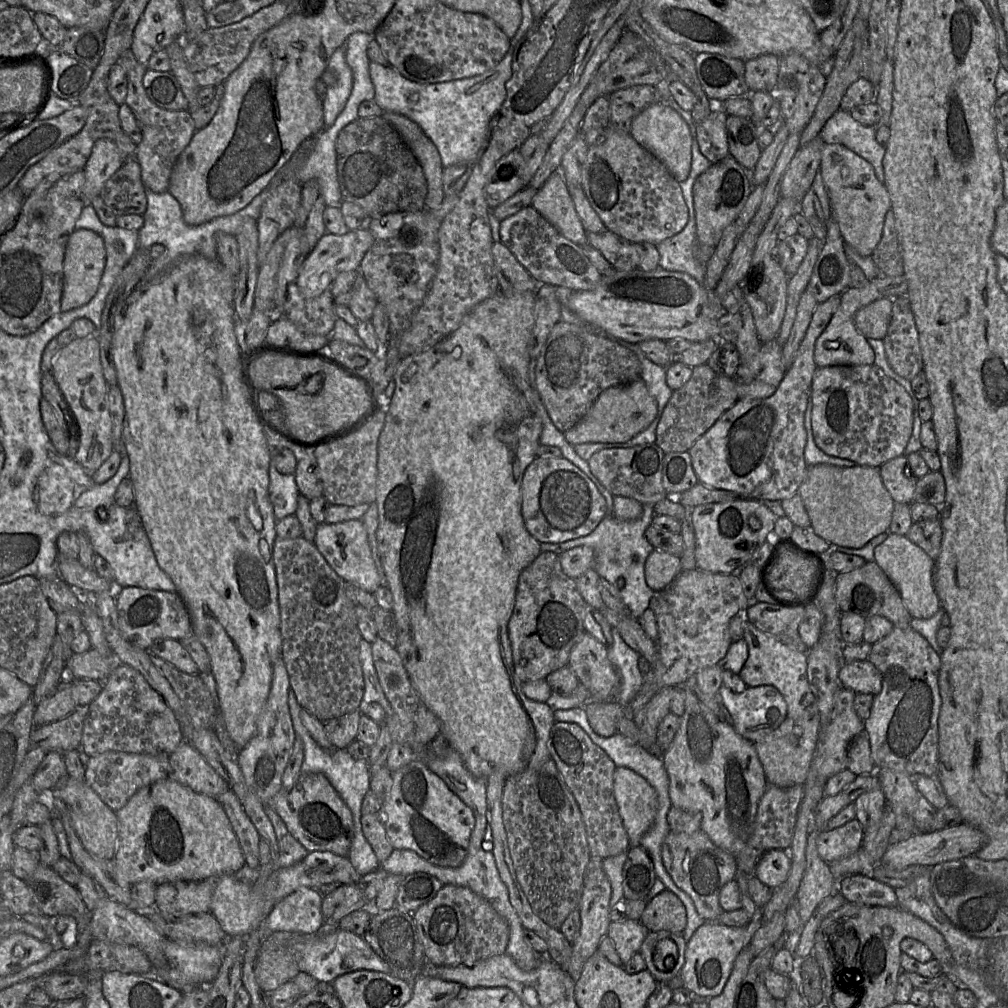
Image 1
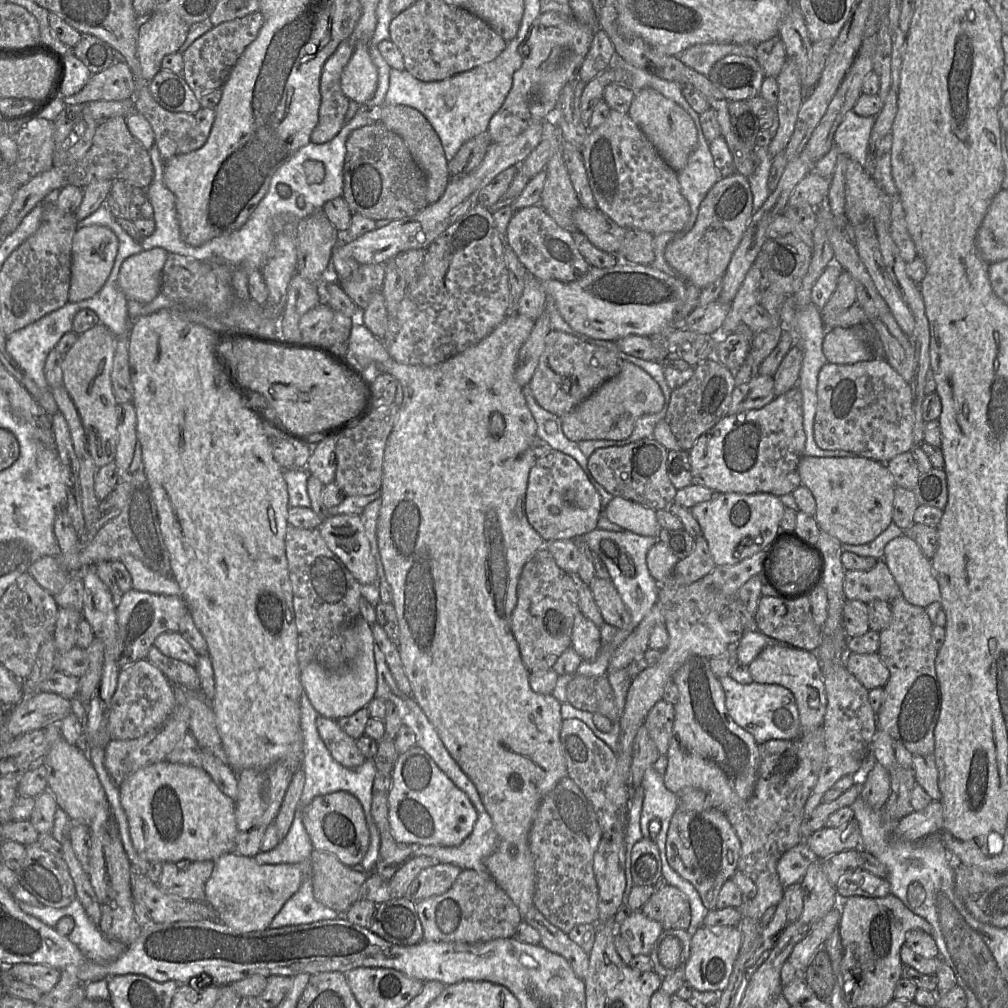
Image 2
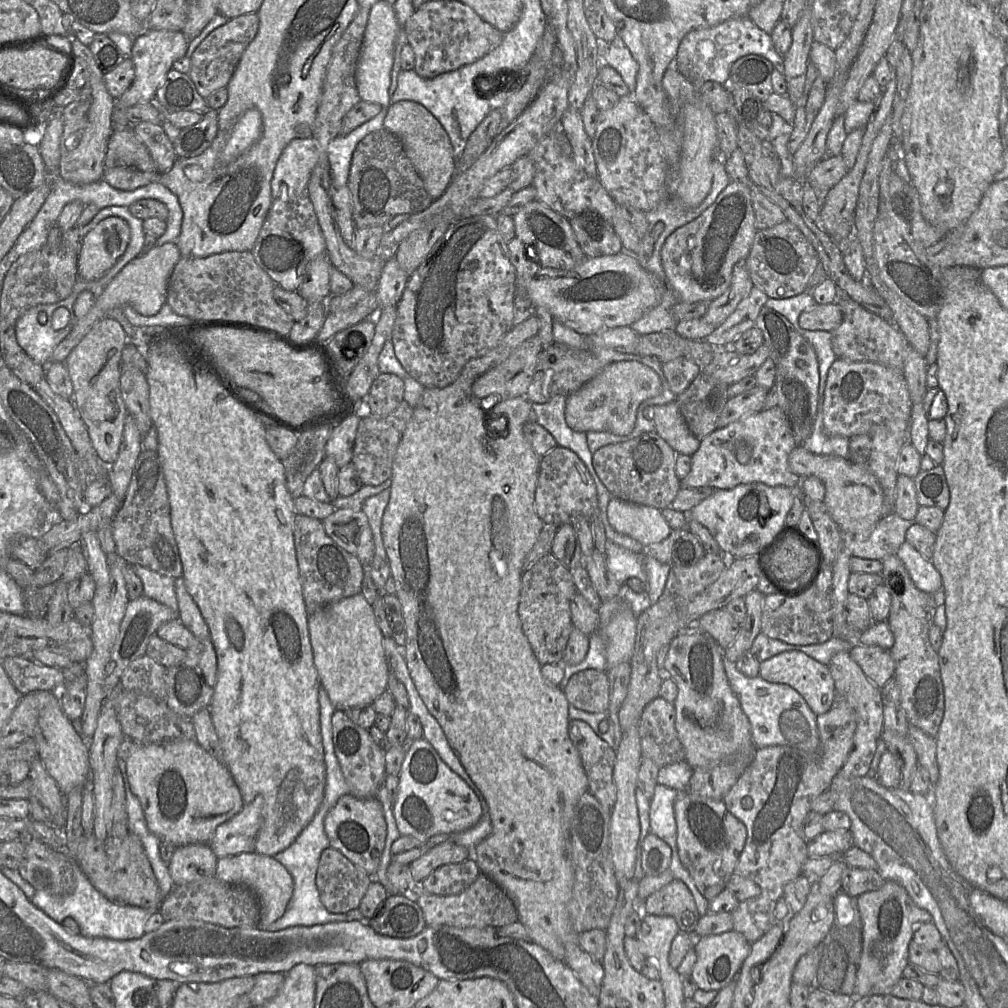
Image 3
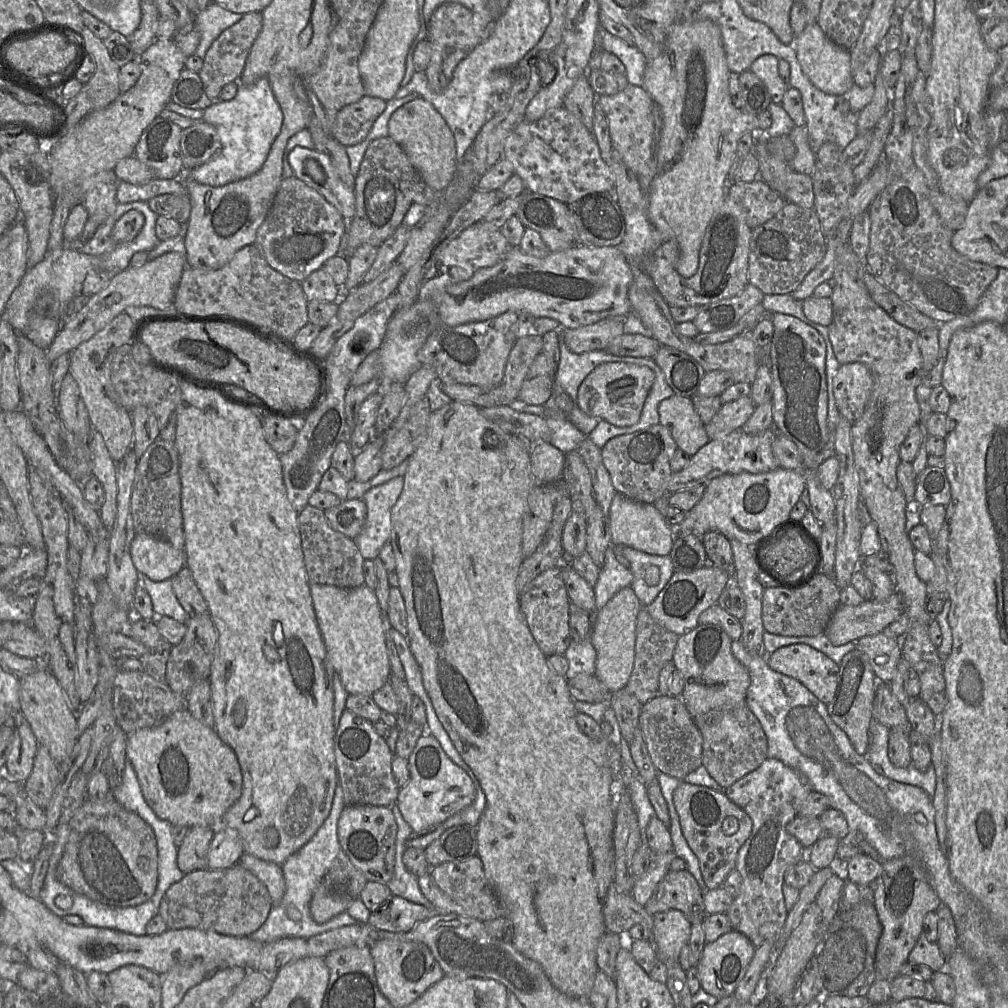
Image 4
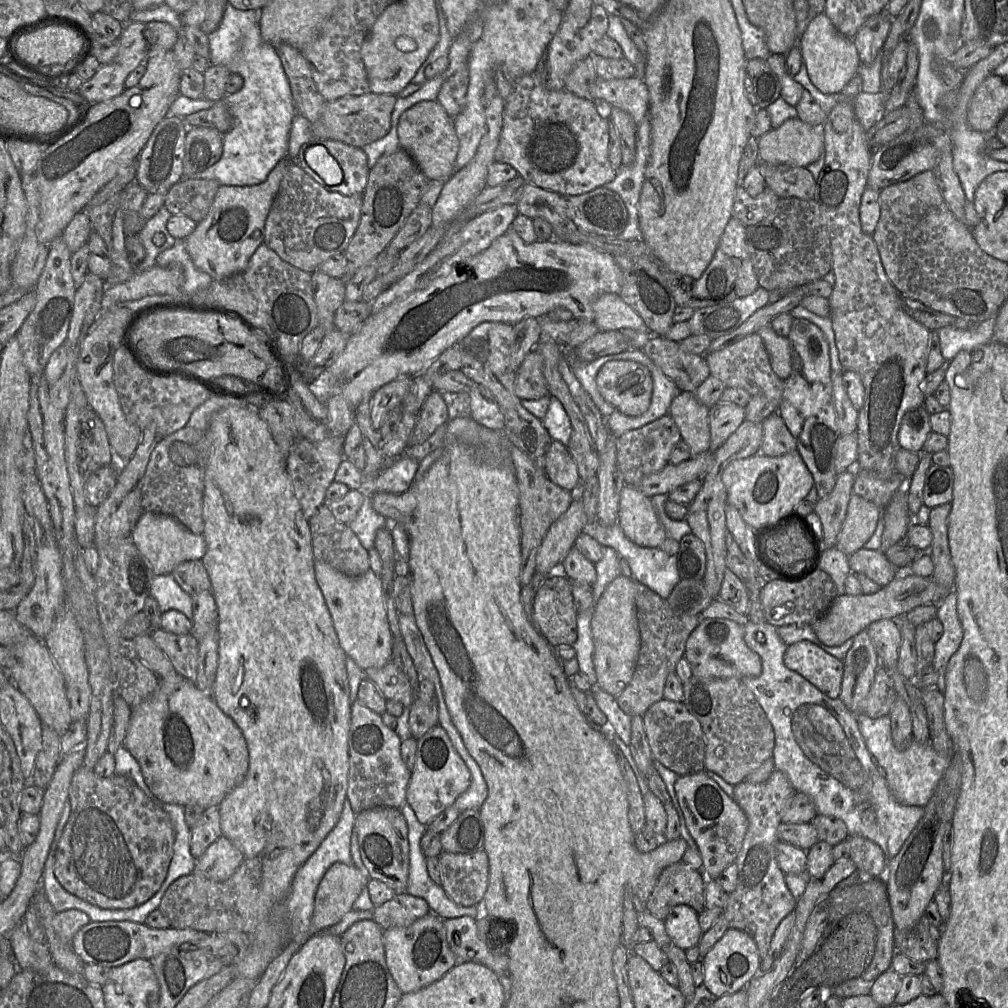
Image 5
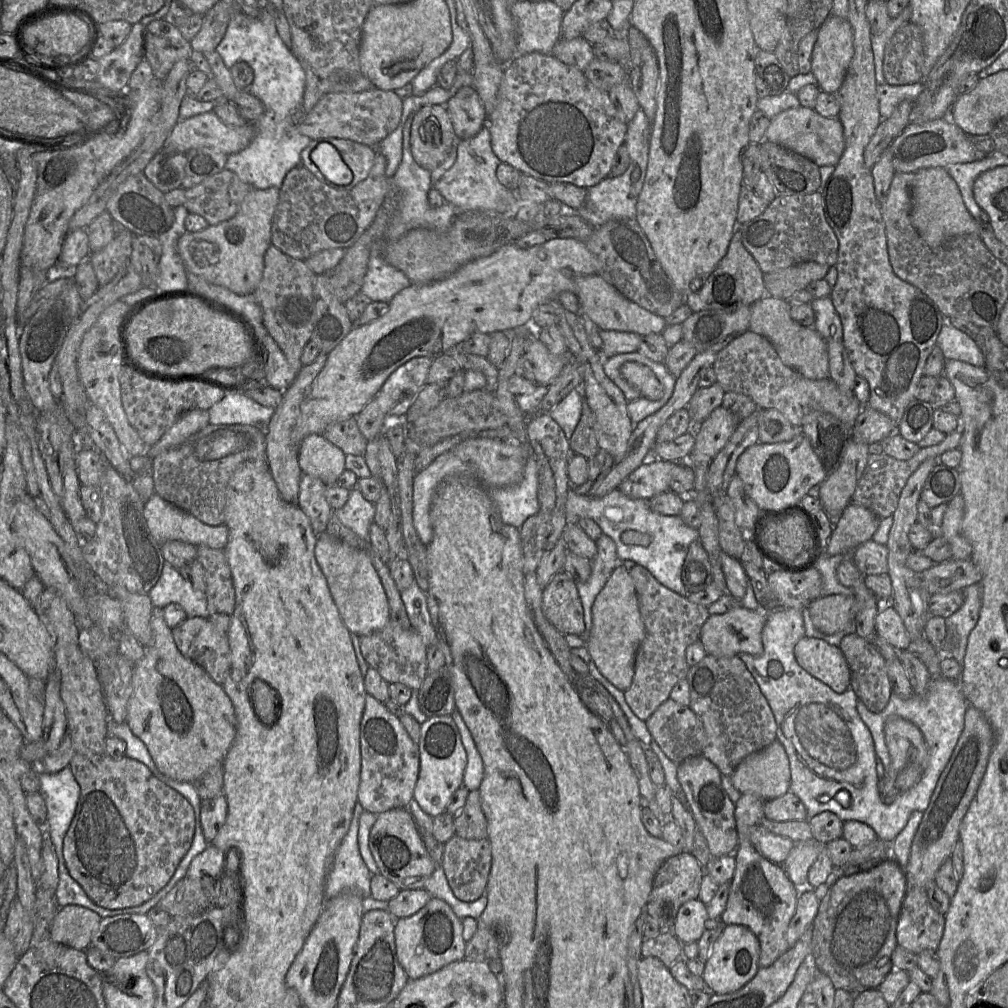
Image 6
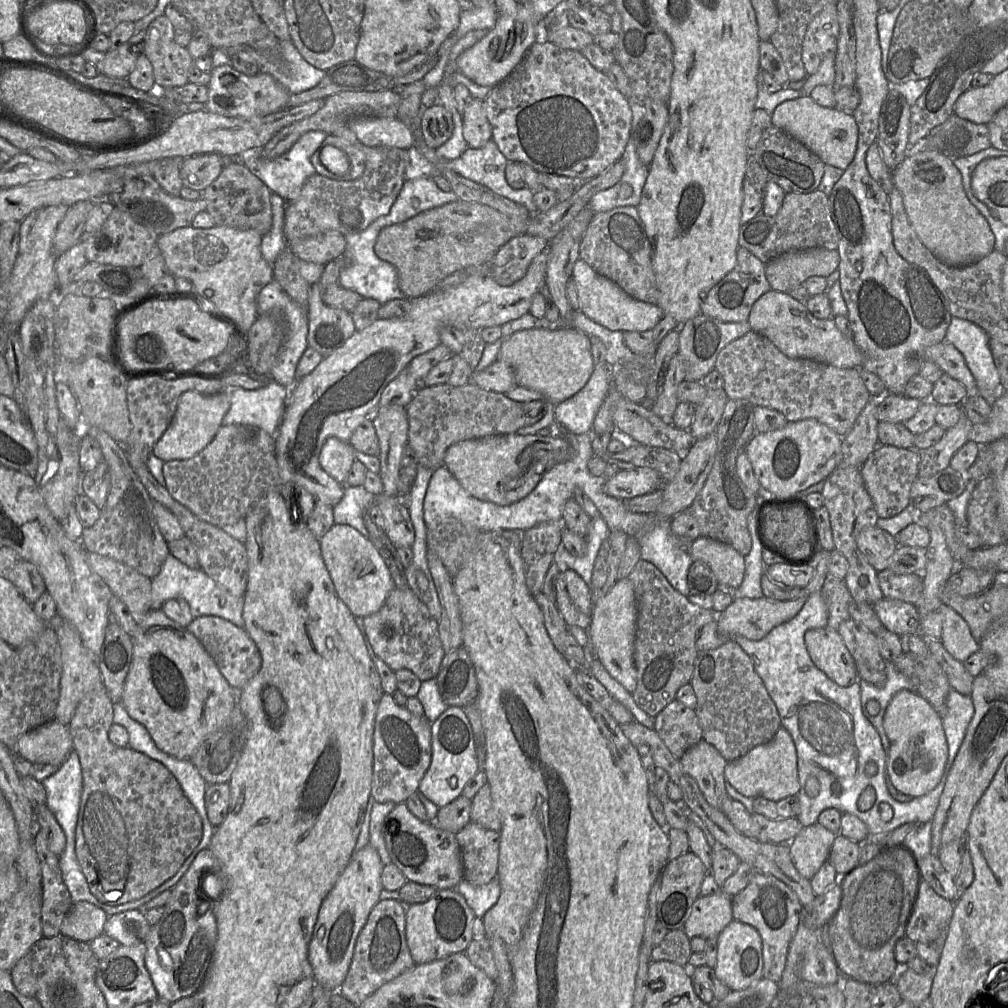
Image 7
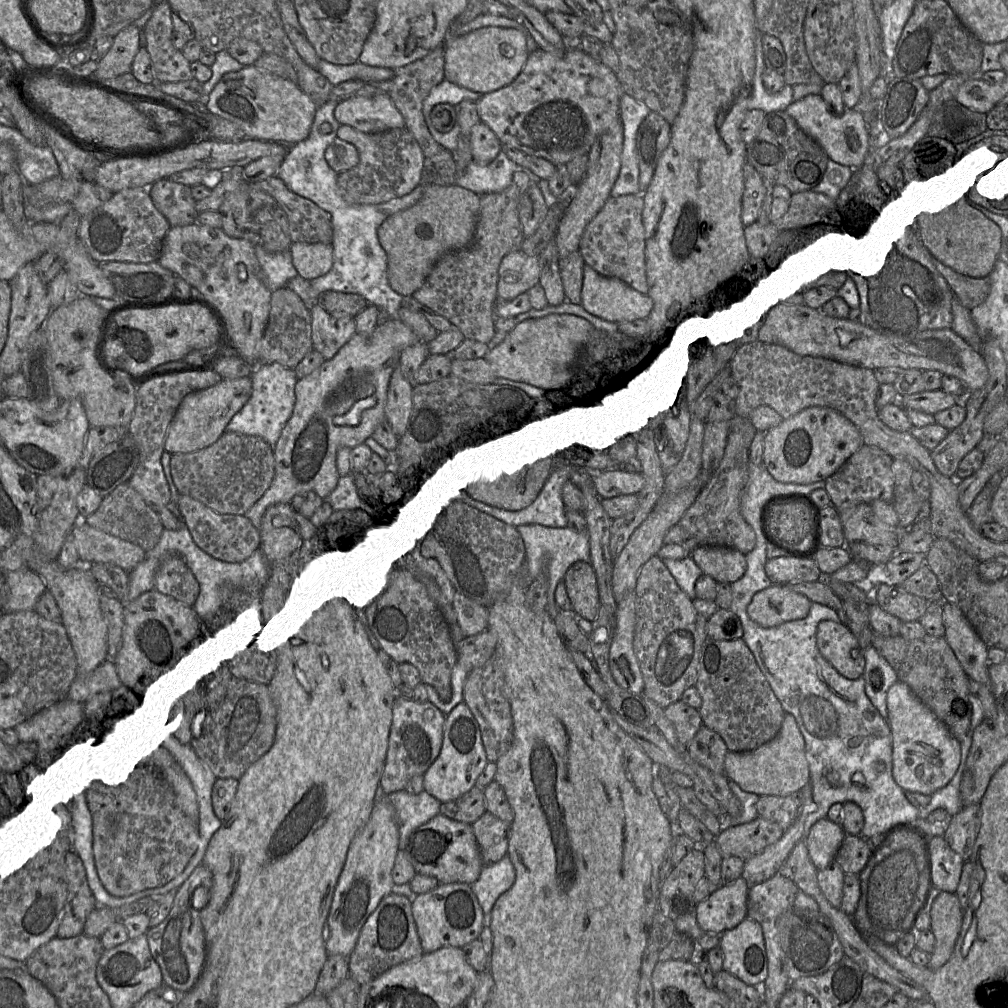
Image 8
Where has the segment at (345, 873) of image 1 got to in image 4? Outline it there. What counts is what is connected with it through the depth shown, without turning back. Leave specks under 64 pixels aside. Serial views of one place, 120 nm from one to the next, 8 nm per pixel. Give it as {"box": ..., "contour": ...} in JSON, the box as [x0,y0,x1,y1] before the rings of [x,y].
{"box":[238,853,285,907],"contour":[[[244,853],[238,864],[255,875],[267,888],[272,907],[279,904],[285,892],[285,880],[279,865]]]}

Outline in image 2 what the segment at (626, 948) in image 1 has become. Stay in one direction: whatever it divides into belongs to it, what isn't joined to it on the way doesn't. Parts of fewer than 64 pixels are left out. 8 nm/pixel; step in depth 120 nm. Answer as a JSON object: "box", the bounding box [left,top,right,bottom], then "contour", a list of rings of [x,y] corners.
{"box":[617,911,663,956],"contour":[[[634,911],[621,924],[617,924],[617,934],[627,941],[634,956],[649,956],[663,930],[659,922],[646,917],[641,911]]]}

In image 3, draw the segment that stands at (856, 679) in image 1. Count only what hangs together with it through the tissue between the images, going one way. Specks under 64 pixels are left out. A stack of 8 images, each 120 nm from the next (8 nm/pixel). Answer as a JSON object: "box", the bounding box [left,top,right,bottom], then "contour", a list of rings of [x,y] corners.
{"box":[850,644,895,688],"contour":[[[854,644],[850,656],[866,677],[879,688],[894,676],[895,664],[889,650],[879,646]]]}

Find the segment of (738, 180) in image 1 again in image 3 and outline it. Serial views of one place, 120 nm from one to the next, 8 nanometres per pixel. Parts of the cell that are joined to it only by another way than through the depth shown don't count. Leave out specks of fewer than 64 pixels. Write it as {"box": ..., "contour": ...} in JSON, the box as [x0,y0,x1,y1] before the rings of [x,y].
{"box":[661,181,756,303],"contour":[[[730,181],[727,187],[718,195],[716,200],[707,207],[698,217],[694,220],[686,223],[680,228],[676,229],[672,234],[670,234],[665,240],[661,249],[661,261],[665,272],[665,283],[674,291],[678,302],[693,303],[699,301],[711,302],[721,296],[730,286],[733,269],[741,262],[746,261],[756,232],[755,227],[755,214],[752,206],[751,198],[751,183],[750,182],[737,182]]]}

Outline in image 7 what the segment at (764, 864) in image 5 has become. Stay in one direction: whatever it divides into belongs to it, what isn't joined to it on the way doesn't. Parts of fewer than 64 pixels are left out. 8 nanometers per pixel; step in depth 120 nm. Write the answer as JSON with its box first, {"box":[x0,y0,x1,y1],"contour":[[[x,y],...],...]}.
{"box":[732,871,804,983],"contour":[[[754,871],[747,886],[732,897],[734,920],[753,926],[762,939],[763,978],[779,983],[787,960],[788,948],[800,921],[804,922],[804,908],[796,893],[774,876]]]}

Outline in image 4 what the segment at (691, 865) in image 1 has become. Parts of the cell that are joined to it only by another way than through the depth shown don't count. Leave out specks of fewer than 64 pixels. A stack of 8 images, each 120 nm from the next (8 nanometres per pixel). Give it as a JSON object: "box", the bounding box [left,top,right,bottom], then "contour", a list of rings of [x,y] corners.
{"box":[673,782,751,889],"contour":[[[681,782],[673,792],[673,804],[679,817],[682,834],[698,858],[706,887],[708,889],[721,887],[730,871],[735,869],[739,849],[751,834],[750,817],[724,793],[685,782]]]}

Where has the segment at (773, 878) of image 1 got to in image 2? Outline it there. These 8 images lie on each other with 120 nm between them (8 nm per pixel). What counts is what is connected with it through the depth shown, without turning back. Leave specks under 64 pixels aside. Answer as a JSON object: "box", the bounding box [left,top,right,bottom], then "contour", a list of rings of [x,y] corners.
{"box":[777,840,814,888],"contour":[[[804,840],[803,844],[785,852],[778,862],[777,872],[785,888],[801,882],[814,858],[805,847]]]}

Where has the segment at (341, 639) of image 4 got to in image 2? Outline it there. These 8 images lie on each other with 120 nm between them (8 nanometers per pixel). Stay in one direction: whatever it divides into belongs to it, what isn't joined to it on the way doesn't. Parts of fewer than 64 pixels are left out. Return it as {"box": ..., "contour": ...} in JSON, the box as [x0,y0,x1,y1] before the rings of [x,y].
{"box":[301,616,377,719],"contour":[[[361,616],[351,621],[343,630],[346,665],[342,670],[328,670],[316,661],[301,668],[303,693],[308,697],[318,715],[331,719],[349,716],[366,707],[374,699],[377,688],[377,670],[374,657],[375,640],[371,625]]]}

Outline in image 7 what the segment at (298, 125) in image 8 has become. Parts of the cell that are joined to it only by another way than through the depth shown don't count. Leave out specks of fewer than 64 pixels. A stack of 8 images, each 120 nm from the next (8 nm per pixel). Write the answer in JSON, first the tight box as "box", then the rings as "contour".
{"box":[206,65,291,117],"contour":[[[231,65],[214,67],[208,84],[206,110],[229,117],[264,117],[287,108],[291,94],[271,74],[259,72],[247,76]]]}

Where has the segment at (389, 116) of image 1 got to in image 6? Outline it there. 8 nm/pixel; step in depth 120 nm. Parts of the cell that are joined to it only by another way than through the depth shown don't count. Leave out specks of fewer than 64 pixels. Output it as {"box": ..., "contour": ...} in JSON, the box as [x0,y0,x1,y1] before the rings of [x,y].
{"box":[410,105,456,171],"contour":[[[424,105],[414,115],[410,128],[413,159],[433,171],[450,153],[456,138],[452,121],[444,105]]]}

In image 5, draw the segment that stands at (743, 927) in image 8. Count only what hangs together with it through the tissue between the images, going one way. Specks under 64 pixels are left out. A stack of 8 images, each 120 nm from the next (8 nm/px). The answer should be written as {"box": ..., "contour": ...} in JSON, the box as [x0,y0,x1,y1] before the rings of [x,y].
{"box":[701,928,761,997],"contour":[[[728,928],[701,960],[703,984],[717,997],[732,994],[744,988],[757,973],[761,961],[754,939],[736,928]]]}

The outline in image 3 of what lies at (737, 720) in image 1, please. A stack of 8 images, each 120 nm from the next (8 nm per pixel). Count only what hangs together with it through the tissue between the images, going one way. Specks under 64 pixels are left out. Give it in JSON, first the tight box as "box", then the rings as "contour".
{"box":[723,657,818,754],"contour":[[[724,657],[723,665],[729,684],[749,720],[752,741],[757,748],[787,746],[810,754],[818,752],[817,715],[795,689],[787,684],[770,683],[760,676],[746,677],[737,670],[735,663]]]}

